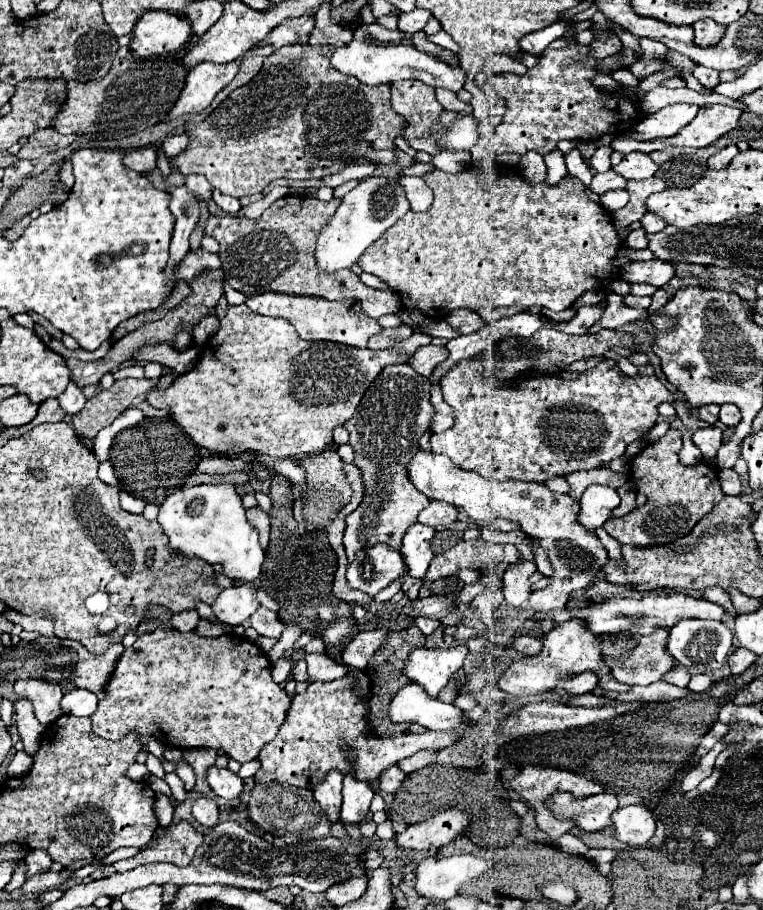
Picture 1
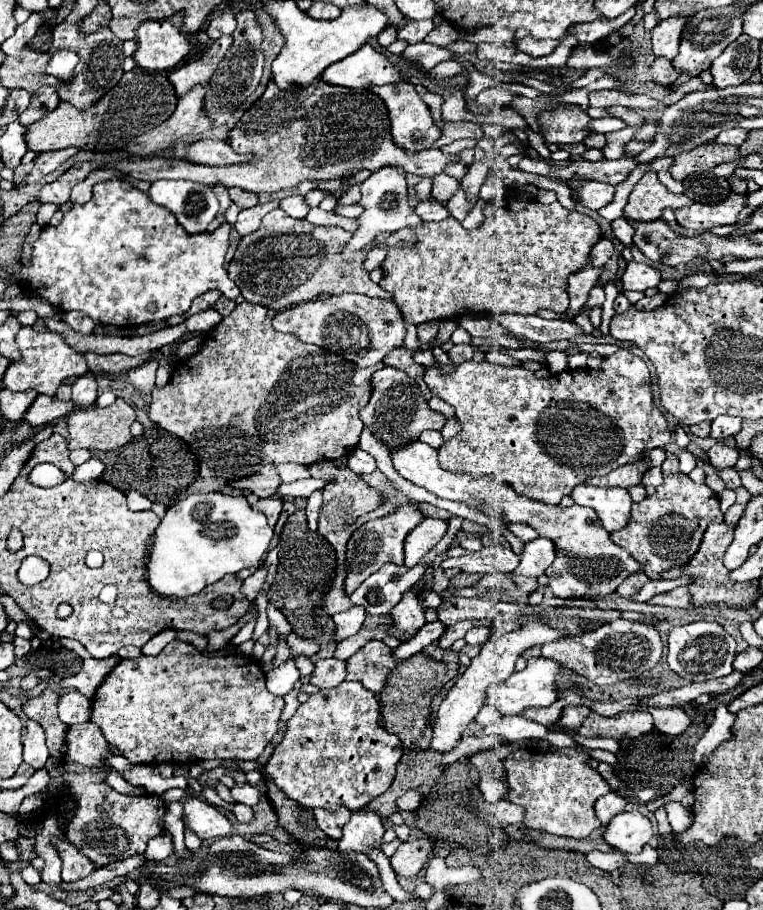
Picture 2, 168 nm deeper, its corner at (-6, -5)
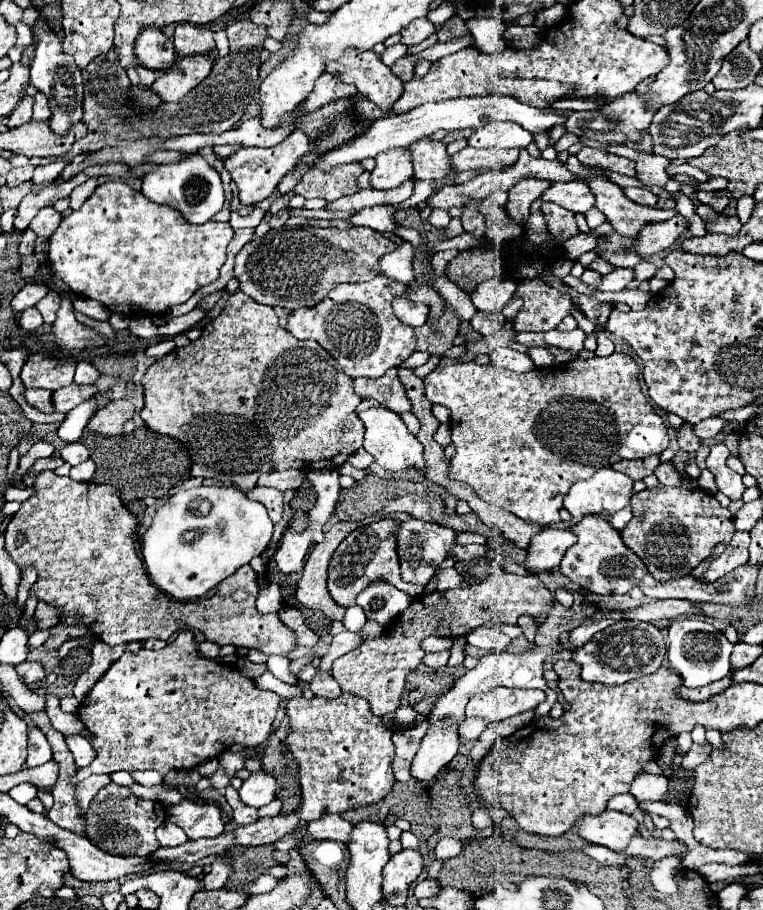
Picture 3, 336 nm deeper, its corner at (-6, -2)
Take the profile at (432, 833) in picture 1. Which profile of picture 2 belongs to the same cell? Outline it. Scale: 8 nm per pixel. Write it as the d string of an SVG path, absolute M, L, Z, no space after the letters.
M416 839L416 841L402 843L390 859L394 873L406 879L416 877L418 871L424 867L428 855L432 853L434 843L436 843L434 839Z

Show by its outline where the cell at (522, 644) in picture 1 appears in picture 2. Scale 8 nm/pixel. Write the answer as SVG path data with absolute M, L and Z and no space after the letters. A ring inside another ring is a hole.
M616 619L616 621L604 623L596 631L570 637L570 639L562 637L554 643L542 645L542 657L550 657L562 667L586 677L594 685L612 685L616 681L640 677L650 669L654 669L662 657L662 639L656 627ZM600 645L602 645L602 657L600 657Z

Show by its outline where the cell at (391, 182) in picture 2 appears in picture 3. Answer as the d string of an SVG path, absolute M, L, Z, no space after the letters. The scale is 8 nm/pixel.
M392 148L376 156L376 168L370 174L374 190L390 190L412 178L412 156L408 148Z

